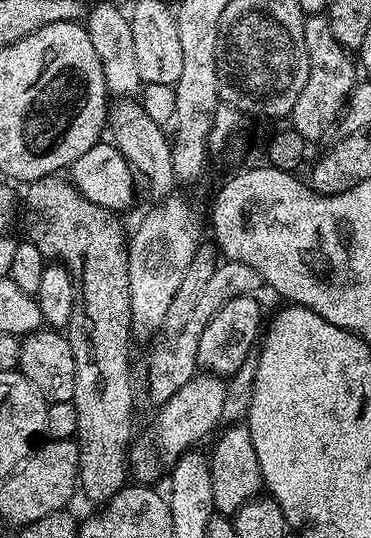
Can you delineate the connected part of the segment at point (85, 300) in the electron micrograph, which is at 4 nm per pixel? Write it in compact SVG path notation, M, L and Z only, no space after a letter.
M51 176L41 178L35 182L29 183L26 190L26 234L25 237L36 248L40 248L42 255L47 260L53 260L55 263L66 267L66 271L72 276L74 287L78 290L78 301L76 303L77 320L70 323L68 327L68 337L70 347L72 348L72 360L76 360L76 392L74 393L74 407L76 408L76 428L78 429L76 441L80 452L80 464L78 465L78 480L80 483L81 493L86 493L86 498L90 502L104 504L116 492L120 492L122 487L128 482L128 450L126 454L126 445L130 442L130 437L134 434L134 390L130 387L130 334L132 335L132 308L130 307L130 285L128 284L128 230L122 227L122 222L117 213L100 204L92 204L74 186L74 183L62 176Z

